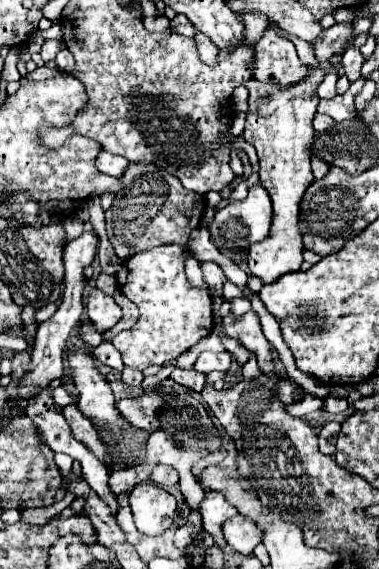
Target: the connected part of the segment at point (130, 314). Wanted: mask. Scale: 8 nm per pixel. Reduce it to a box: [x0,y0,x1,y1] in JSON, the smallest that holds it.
[108,290,138,336]

